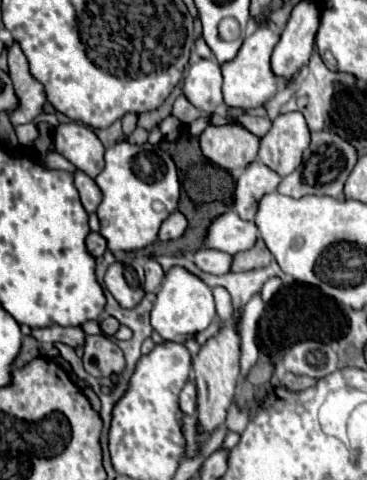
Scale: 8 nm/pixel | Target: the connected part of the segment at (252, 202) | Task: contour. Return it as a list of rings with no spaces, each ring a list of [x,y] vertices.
[[[255,160],[251,162],[245,172],[239,176],[235,186],[235,202],[233,208],[243,220],[255,220],[255,210],[259,206],[259,198],[263,194],[275,192],[279,182],[283,178],[275,174],[269,166],[263,166],[263,162]]]

